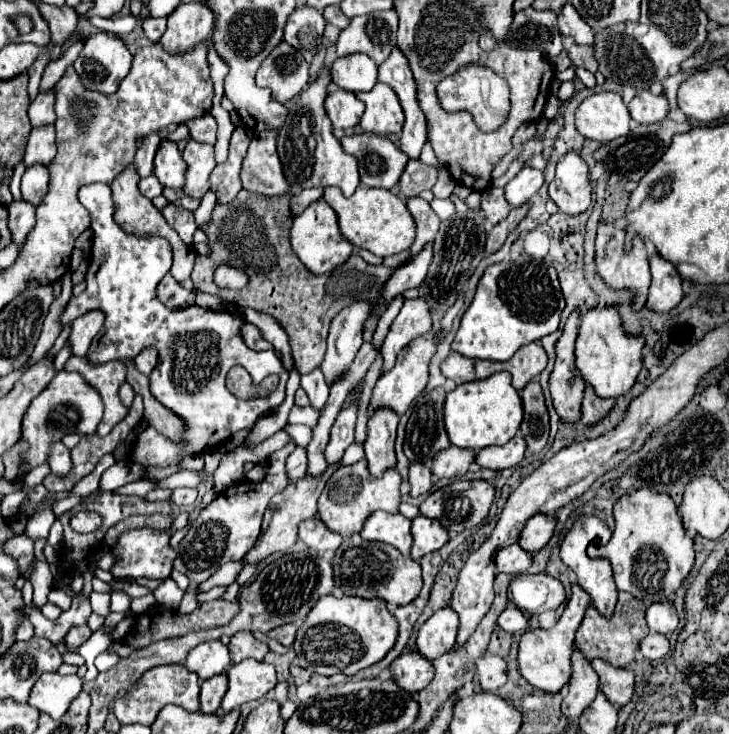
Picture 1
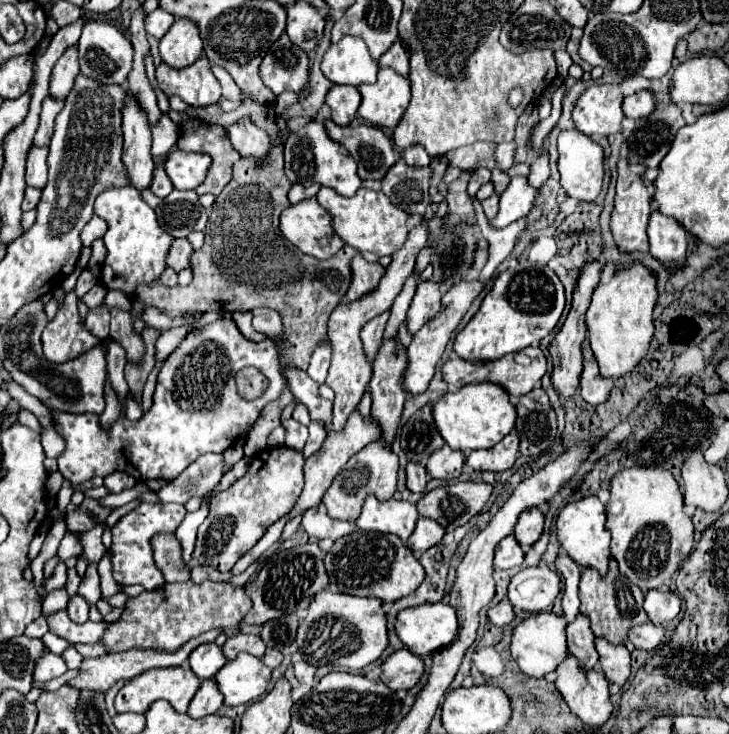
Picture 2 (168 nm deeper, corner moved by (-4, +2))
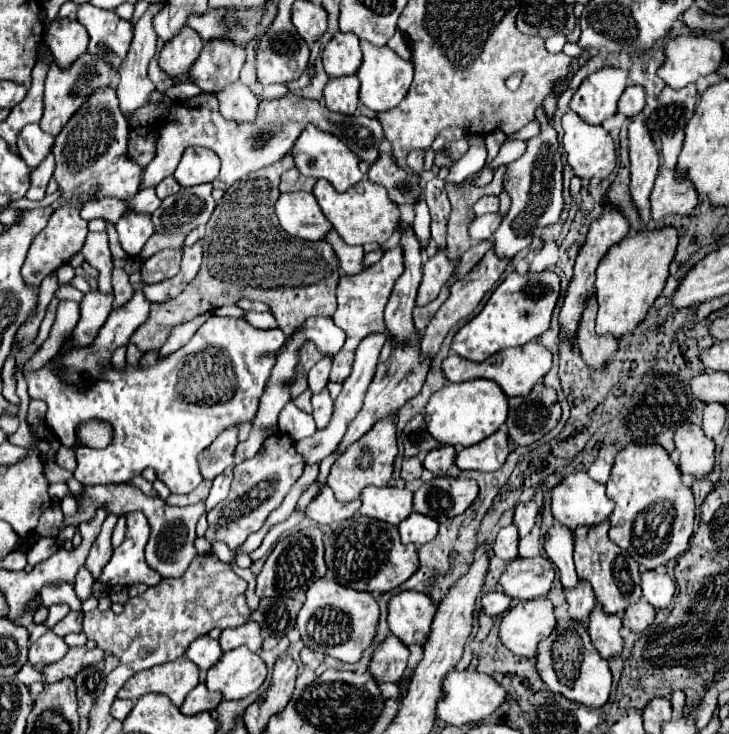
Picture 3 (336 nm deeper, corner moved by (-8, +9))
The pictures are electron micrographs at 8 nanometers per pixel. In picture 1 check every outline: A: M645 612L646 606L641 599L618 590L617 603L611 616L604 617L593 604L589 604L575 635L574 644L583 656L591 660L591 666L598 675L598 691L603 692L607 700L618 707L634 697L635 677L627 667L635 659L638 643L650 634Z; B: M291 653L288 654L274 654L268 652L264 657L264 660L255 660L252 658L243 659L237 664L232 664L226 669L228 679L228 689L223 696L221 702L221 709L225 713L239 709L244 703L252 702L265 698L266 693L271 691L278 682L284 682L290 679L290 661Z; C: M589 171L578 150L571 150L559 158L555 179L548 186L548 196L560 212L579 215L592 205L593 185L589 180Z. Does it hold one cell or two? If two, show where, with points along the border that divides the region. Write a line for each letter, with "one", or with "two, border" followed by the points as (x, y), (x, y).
A: two, border (591, 660), (595, 657), (604, 658), (615, 666), (624, 666), (626, 668)
B: two, border (263, 661), (267, 661), (274, 666), (275, 678), (278, 681)
C: one

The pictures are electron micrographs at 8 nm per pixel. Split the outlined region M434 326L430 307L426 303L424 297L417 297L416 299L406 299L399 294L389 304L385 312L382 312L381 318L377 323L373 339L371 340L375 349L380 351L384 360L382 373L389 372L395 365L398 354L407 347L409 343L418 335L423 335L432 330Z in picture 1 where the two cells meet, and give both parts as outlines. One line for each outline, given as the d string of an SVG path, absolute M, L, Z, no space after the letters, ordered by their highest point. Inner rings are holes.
M399 294L393 301L389 304L389 307L385 312L382 312L381 318L377 323L377 327L375 329L375 333L373 339L371 340L373 346L378 351L381 351L381 346L383 346L383 341L385 337L387 337L387 333L391 328L392 322L397 318L403 303L405 302L405 298L402 294Z
M424 297L406 299L380 348L384 360L382 373L392 370L403 348L413 342L418 335L432 330L433 326L430 307Z

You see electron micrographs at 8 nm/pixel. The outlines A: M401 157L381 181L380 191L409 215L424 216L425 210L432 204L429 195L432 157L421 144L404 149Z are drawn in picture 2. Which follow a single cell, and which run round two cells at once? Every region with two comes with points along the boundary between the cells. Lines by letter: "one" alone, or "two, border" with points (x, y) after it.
A: two, border (401, 158), (409, 165), (416, 167), (428, 165)

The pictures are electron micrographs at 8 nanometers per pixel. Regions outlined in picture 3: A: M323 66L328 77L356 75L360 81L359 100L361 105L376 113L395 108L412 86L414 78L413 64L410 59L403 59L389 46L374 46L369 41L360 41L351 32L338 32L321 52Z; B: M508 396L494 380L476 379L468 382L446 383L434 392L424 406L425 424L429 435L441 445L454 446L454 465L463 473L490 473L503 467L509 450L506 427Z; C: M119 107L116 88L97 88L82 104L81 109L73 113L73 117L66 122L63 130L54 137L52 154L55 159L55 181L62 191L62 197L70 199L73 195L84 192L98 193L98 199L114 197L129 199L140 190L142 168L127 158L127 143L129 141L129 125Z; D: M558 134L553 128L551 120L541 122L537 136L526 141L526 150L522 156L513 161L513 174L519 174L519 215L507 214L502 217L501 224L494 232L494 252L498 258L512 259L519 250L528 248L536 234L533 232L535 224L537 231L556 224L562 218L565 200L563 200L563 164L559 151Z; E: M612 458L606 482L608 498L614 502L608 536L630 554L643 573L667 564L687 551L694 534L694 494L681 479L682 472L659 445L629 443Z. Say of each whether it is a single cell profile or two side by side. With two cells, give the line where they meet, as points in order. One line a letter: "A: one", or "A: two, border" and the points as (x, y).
A: two, border (360, 41), (361, 63), (355, 72), (356, 74)
B: two, border (503, 426), (483, 440), (456, 451)
C: one
D: one
E: one

